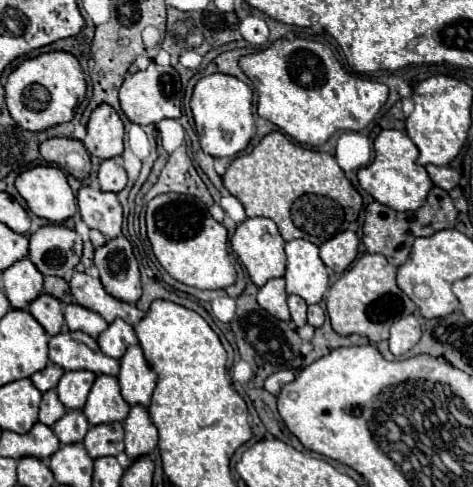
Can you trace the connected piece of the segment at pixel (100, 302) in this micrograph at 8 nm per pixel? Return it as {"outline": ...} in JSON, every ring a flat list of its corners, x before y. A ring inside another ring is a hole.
{"outline":[[74,272,70,278,72,296,82,306,98,312,106,322,112,322,116,318,122,318,128,324,138,324,146,312,136,308,136,304,124,302,112,294,108,294,100,282,100,278,92,278,86,272]]}

